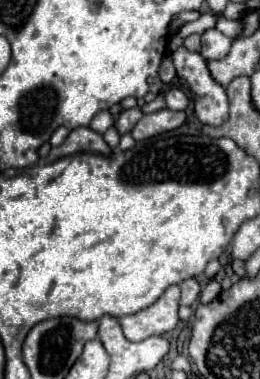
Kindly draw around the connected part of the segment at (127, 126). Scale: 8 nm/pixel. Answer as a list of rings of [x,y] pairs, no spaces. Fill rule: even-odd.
[[[134,107],[134,109],[126,109],[126,111],[122,111],[120,113],[120,117],[116,119],[116,123],[114,123],[114,127],[118,129],[118,133],[120,135],[124,135],[124,133],[128,133],[134,125],[136,125],[136,121],[142,117],[142,111],[140,111],[140,107]]]

